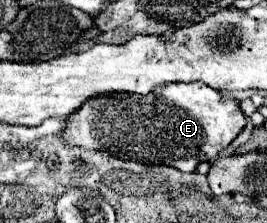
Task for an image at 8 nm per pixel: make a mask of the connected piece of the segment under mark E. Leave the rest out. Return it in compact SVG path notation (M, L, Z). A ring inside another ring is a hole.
M190 82L190 84L168 84L168 86L158 86L156 90L152 90L152 94L146 94L144 98L140 98L140 94L106 94L106 96L100 96L100 98L90 98L88 102L84 102L84 106L80 106L80 110L74 110L66 122L66 126L62 128L60 132L60 138L64 140L64 144L68 148L84 148L88 152L96 152L96 150L102 150L102 152L108 152L112 156L118 156L122 160L134 160L134 162L140 162L140 164L164 164L164 166L172 166L172 168L178 168L180 172L194 172L198 162L210 162L212 158L216 158L244 128L246 124L246 118L238 106L236 100L232 98L224 98L220 92L216 92L214 88L206 86L204 82Z

